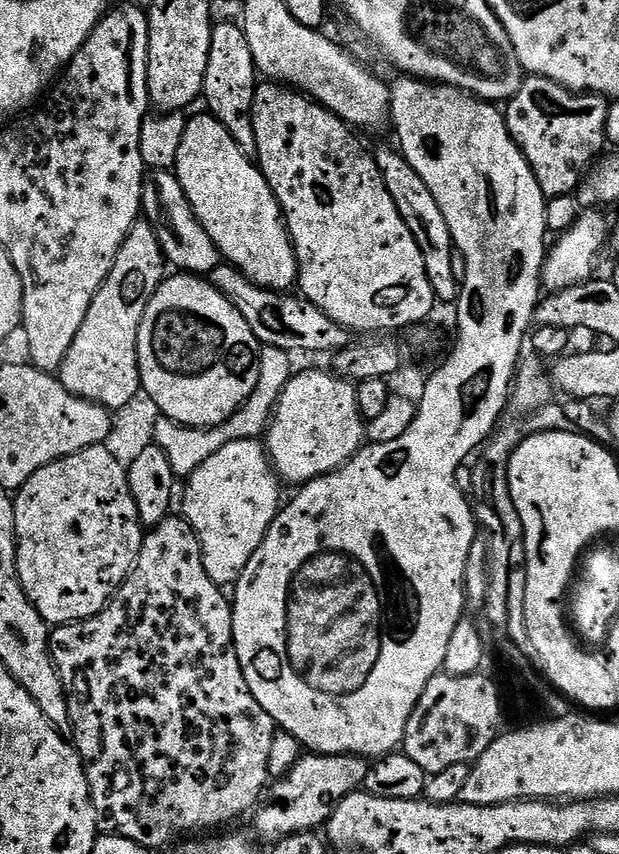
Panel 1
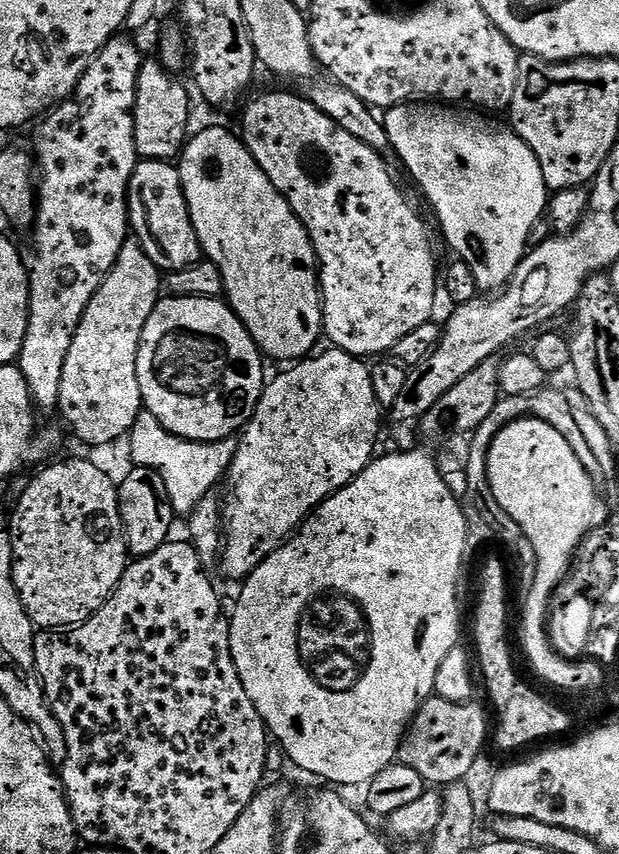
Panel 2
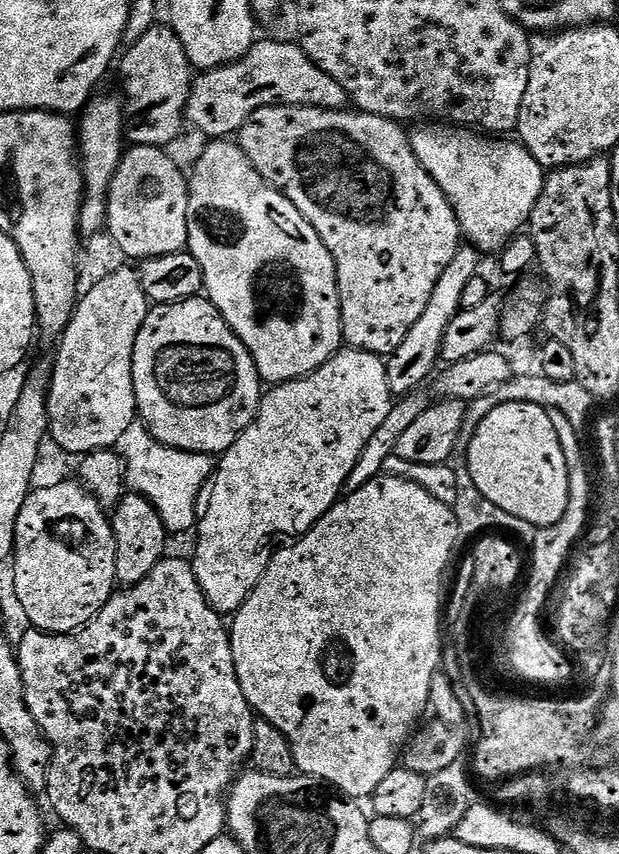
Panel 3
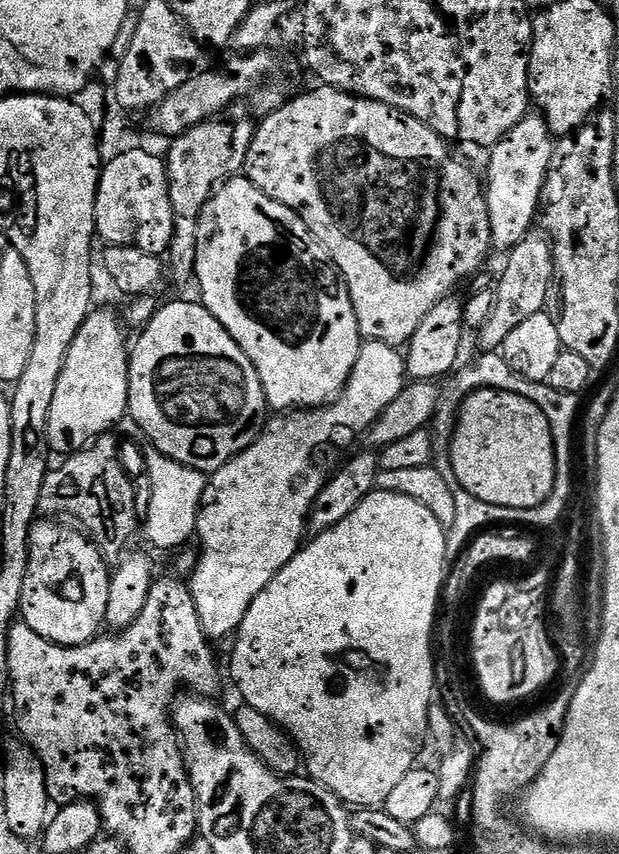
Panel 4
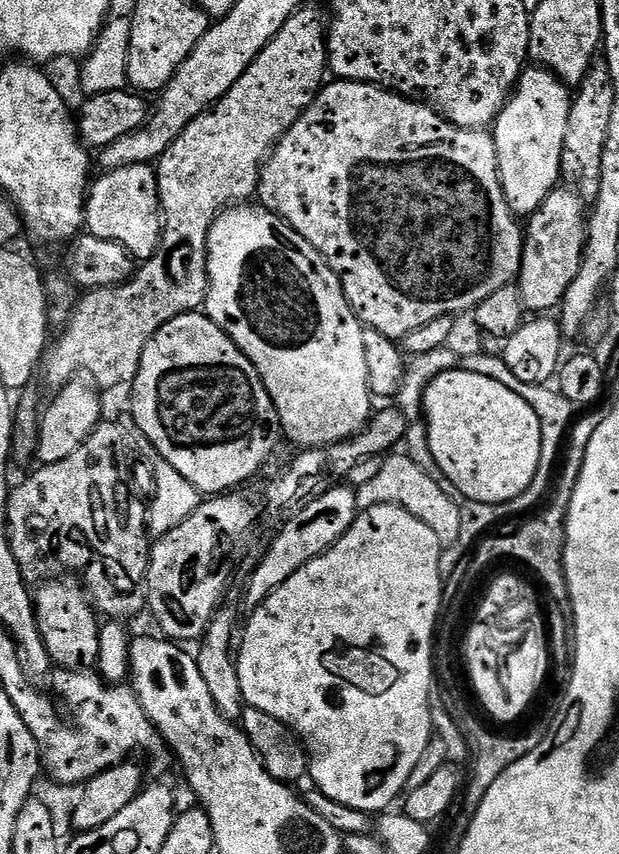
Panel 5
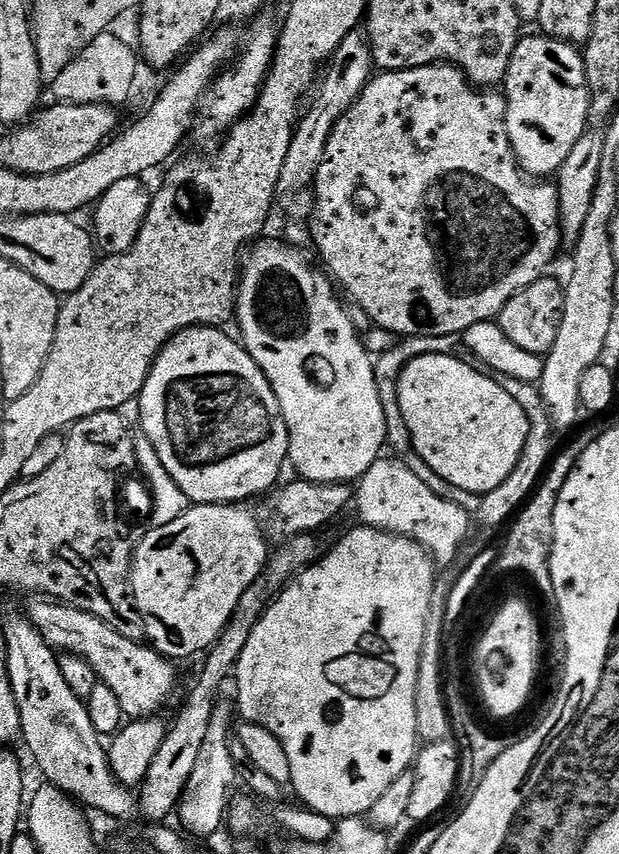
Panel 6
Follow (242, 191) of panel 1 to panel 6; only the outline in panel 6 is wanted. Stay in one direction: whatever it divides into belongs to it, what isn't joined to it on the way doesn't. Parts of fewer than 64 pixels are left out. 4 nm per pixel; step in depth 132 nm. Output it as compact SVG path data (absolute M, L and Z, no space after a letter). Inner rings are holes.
M264 238L251 245L238 277L234 324L235 327L240 327L238 336L245 350L250 354L250 358L254 358L254 362L262 370L262 374L266 374L266 378L274 390L274 398L278 398L278 406L282 410L282 418L288 427L288 459L291 467L296 467L295 475L301 480L309 480L319 484L352 484L364 477L366 470L370 470L370 466L374 466L374 462L381 459L383 452L380 451L385 451L386 448L386 418L383 416L378 382L375 380L376 365L373 357L369 355L364 346L361 333L356 332L351 324L351 320L348 317L349 309L340 305L341 297L338 295L333 281L319 267L316 269L302 253L304 252L299 247L293 247L280 238L279 240L267 240L267 238Z

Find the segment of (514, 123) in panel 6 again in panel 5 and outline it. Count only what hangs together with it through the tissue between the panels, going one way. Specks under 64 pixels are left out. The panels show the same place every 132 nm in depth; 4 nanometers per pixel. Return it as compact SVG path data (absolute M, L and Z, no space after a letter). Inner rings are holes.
M539 66L525 67L514 95L500 112L491 129L496 144L502 190L510 210L527 218L540 209L542 202L561 183L562 142L566 142L566 122L570 118L572 96L569 85Z

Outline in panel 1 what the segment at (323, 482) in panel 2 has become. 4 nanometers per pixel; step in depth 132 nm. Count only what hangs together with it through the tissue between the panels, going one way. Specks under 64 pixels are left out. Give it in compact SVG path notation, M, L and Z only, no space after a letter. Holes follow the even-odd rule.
M297 371L282 390L272 422L267 425L267 456L285 485L305 486L331 475L343 468L365 443L366 421L360 415L357 385L328 372Z

